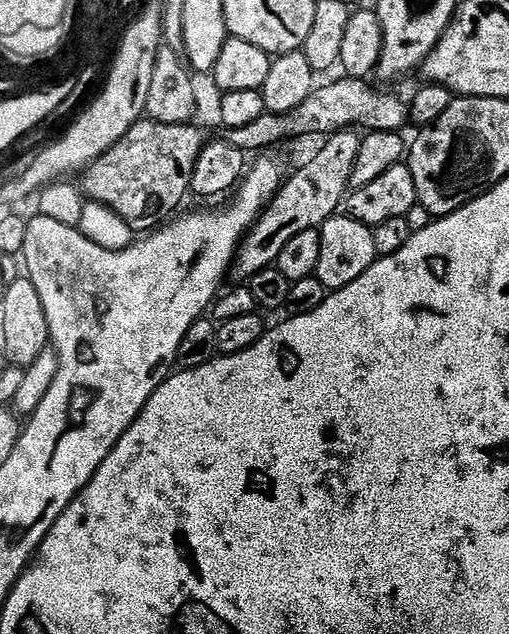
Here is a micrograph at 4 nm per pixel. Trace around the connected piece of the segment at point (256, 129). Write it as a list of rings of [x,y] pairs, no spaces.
[[[345,77],[341,81],[333,81],[330,85],[318,84],[313,94],[295,111],[290,113],[265,112],[255,123],[247,123],[247,127],[230,129],[227,139],[235,147],[246,151],[267,151],[277,147],[280,141],[288,137],[301,137],[304,133],[321,133],[332,135],[342,131],[352,130],[353,125],[362,125],[365,131],[391,131],[392,133],[404,130],[405,124],[411,121],[411,105],[408,100],[396,97],[393,93],[376,93],[369,86],[370,82],[356,77]]]

